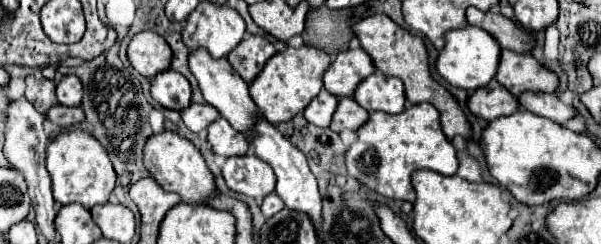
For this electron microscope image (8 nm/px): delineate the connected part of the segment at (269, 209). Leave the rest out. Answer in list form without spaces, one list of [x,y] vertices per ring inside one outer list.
[[[269,193],[269,195],[263,199],[263,203],[261,203],[261,211],[263,211],[265,217],[273,217],[273,215],[279,213],[283,207],[285,207],[283,201],[281,201],[275,193]]]

